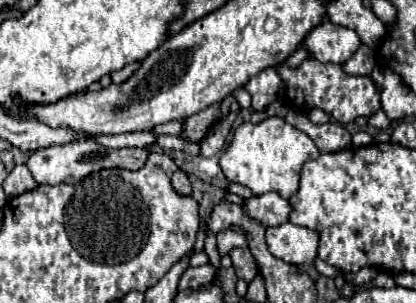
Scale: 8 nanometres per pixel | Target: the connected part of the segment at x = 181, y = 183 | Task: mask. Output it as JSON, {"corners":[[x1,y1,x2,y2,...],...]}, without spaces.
{"corners":[[176,170,176,172,174,172,174,176,172,176,172,186,174,186,174,190,176,190,178,194,184,194,184,196,192,194,192,184,190,184,190,180,188,180,188,176,186,176,184,170]]}

